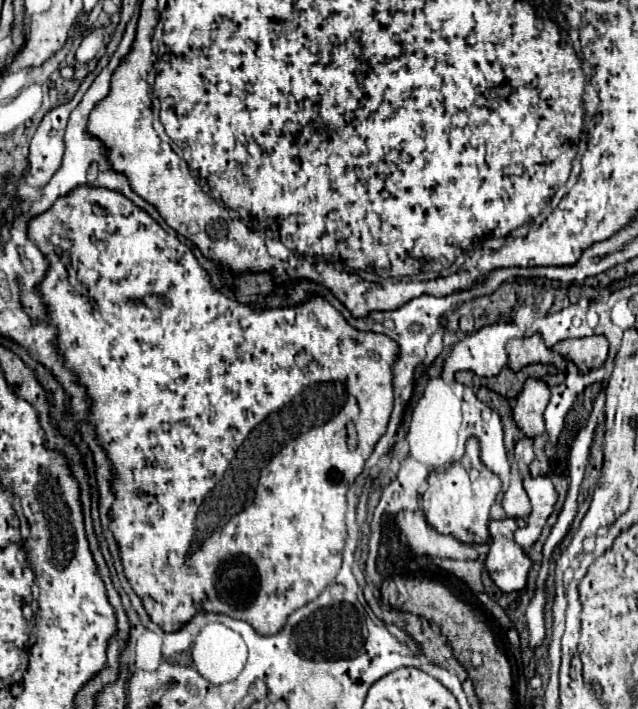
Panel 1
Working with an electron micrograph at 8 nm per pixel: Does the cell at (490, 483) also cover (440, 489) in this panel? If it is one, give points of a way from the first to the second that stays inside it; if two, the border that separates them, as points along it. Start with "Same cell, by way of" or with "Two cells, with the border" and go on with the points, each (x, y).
Same cell, by way of (468, 502)

